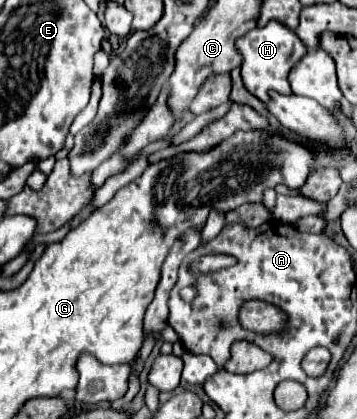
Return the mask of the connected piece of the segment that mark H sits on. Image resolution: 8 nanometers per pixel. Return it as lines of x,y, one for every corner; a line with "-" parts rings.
271,20
263,28
253,28
247,34
243,34
241,38
237,38
235,48
243,56
243,62
241,62
243,84
253,96
257,96
259,100
265,102
269,90
275,90
281,94
291,94
287,74
289,74
291,66
295,66
295,62
299,62
299,58
303,58
303,54
305,54
305,46
303,46
303,42
299,42
299,38
293,30
289,30
287,26
283,26
277,20

